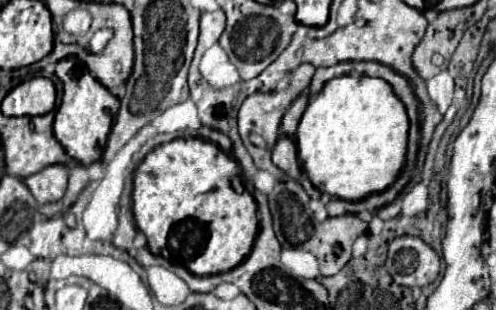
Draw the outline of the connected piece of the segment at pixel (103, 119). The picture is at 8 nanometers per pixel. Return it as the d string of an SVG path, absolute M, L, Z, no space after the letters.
M76 56L62 58L56 64L56 76L64 84L64 96L62 96L60 108L56 110L54 134L56 134L58 142L64 146L64 150L68 152L68 156L78 160L80 164L98 162L102 158L106 138L112 128L114 114L120 108L120 102L118 102L118 98L114 98L114 94L106 86L102 86L86 70L86 66Z

